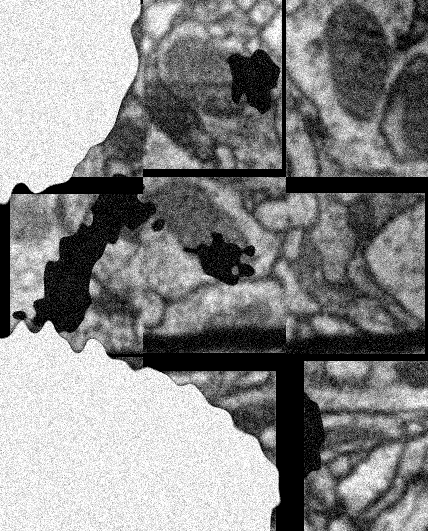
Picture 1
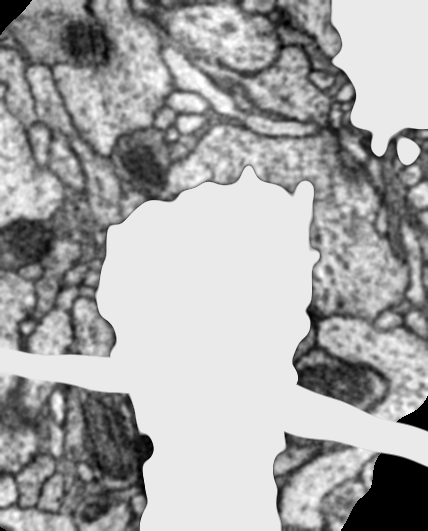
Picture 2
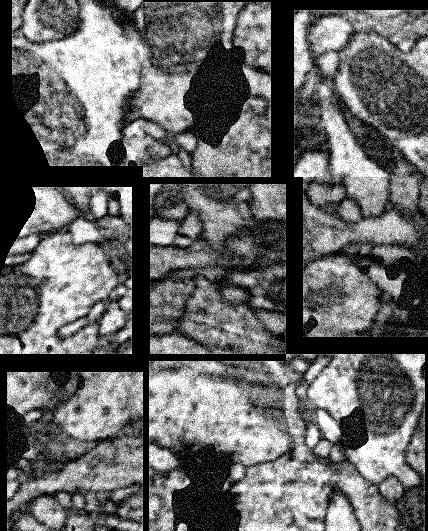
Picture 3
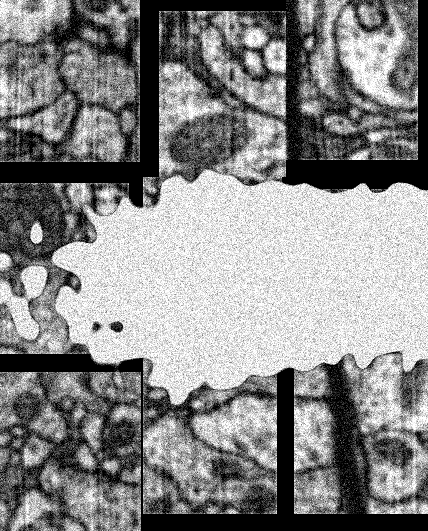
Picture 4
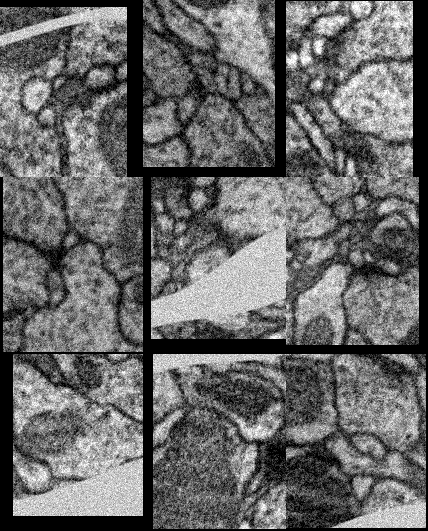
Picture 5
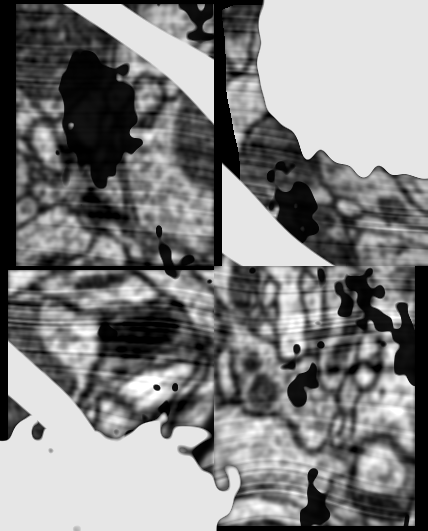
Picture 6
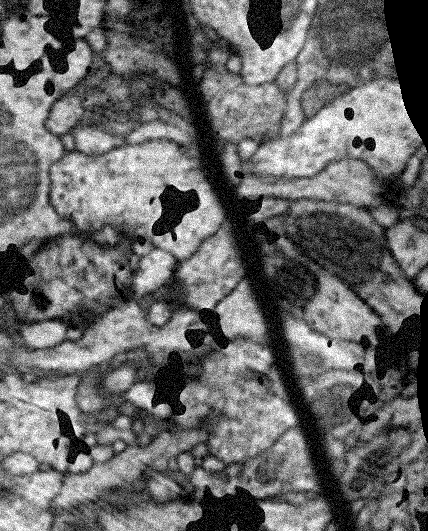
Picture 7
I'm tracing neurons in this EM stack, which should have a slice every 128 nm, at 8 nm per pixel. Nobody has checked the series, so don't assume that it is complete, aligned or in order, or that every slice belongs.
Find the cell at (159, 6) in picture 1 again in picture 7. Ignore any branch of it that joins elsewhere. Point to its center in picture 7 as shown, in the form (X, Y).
(83, 15)

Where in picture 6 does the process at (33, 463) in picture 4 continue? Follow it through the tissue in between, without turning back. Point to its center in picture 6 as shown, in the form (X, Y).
(107, 259)

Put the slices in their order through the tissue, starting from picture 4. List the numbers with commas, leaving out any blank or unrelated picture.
4, 5, 6, 2, 1, 3, 7

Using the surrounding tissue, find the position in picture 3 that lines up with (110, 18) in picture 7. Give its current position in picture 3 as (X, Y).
(334, 53)

